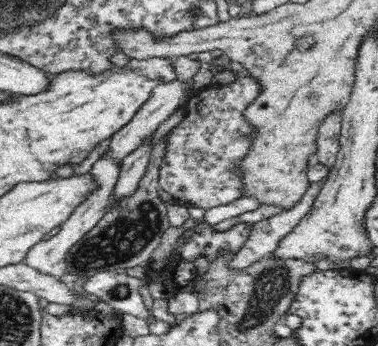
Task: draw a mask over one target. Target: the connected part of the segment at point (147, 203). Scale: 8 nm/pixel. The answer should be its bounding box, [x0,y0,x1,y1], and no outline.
[66,136,171,281]

